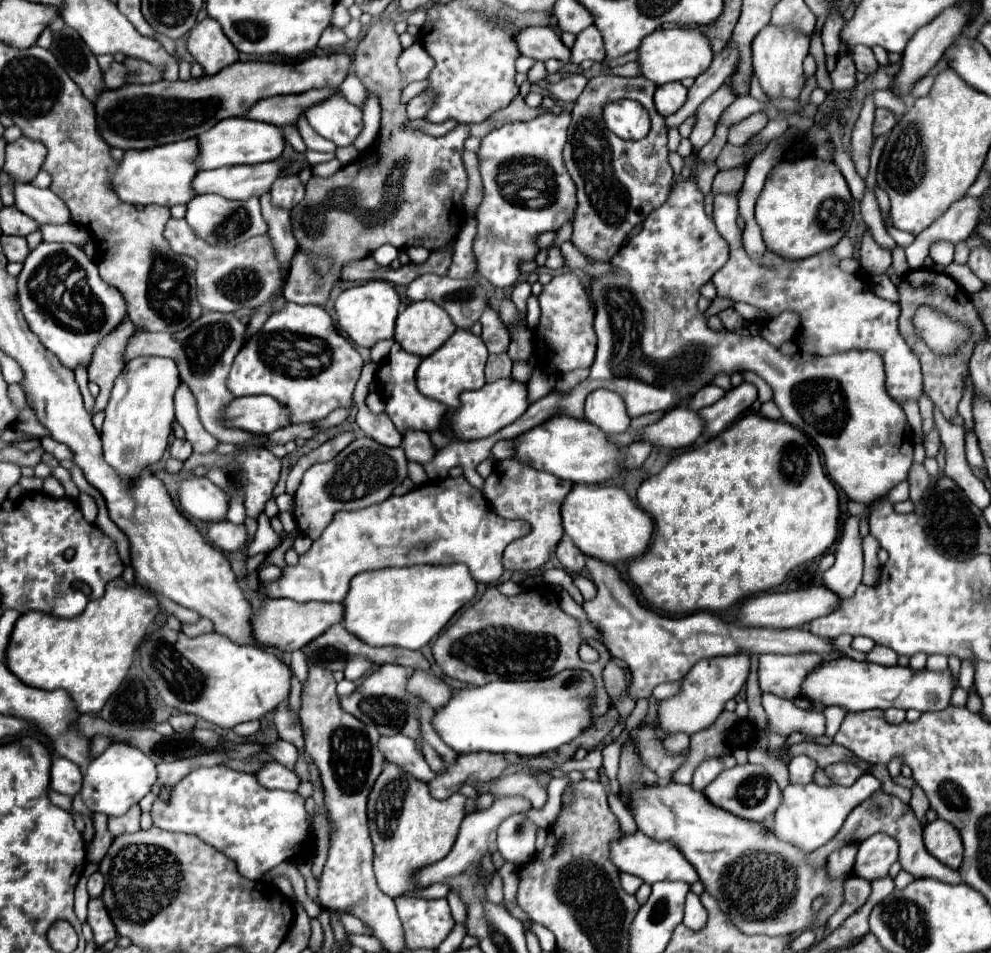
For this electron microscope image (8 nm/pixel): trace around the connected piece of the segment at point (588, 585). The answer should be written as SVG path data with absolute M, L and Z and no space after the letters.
M584 575L573 577L574 584L578 587L585 600L593 599L597 594L597 588L592 580Z

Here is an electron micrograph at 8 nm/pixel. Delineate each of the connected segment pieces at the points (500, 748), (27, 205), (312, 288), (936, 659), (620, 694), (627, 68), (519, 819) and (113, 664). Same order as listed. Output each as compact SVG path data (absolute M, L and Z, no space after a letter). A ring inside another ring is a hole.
M563 670L553 678L537 682L489 682L485 686L469 686L455 690L445 706L435 710L433 728L439 738L457 754L469 752L515 752L519 756L539 756L557 750L561 744L577 738L589 724L589 704L593 698L593 678L583 670Z
M15 184L15 206L43 224L69 224L71 214L49 188L37 188L33 184Z
M387 20L375 22L359 42L353 58L355 74L367 90L377 92L381 98L383 118L379 140L369 146L361 158L337 170L333 176L311 176L303 202L291 210L293 234L299 248L305 252L299 252L289 268L283 290L283 296L289 302L323 306L329 300L333 286L341 280L341 270L349 262L373 254L373 250L383 244L391 244L399 250L409 246L439 250L457 236L449 230L457 230L465 222L461 198L467 190L467 174L461 152L469 128L459 124L439 138L405 128L405 106L399 102L401 76L395 66L403 48L393 26L395 24ZM439 168L445 170L445 176L437 186L429 186L427 180ZM307 254L331 254L331 272L327 276L313 274Z
M929 656L927 658L927 670L945 672L947 670L947 658L945 656Z
M613 660L603 670L603 684L605 684L605 690L611 696L615 706L619 706L619 708L631 708L633 706L633 700L629 696L625 696L625 690L627 690L625 674Z
M627 62L625 66L603 68L603 72L613 72L613 74L621 74L621 76L639 76L639 66L637 66L637 62Z
M513 814L501 822L497 832L497 848L501 856L517 866L529 862L535 854L537 824L531 822L525 814Z
M115 578L107 584L105 596L91 600L87 608L75 618L57 618L53 614L45 614L39 610L25 612L11 634L9 650L7 650L7 668L27 686L41 688L41 690L57 690L63 688L75 700L81 714L95 714L103 708L107 698L121 686L125 680L129 666L135 658L137 646L145 640L147 628L159 614L161 606L151 590L141 588L139 584L125 584L123 578Z

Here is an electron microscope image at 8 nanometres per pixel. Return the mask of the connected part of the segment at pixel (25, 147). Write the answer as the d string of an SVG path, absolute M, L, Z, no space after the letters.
M23 136L17 142L7 144L3 172L11 176L11 182L33 182L45 156L47 150L41 142L33 142Z

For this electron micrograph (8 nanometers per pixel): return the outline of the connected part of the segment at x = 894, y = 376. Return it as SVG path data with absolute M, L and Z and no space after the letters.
M741 190L733 194L715 194L713 200L715 226L719 234L729 242L731 250L727 264L715 272L711 280L715 284L717 296L729 298L731 302L747 302L765 312L769 318L777 318L785 310L799 314L799 326L803 334L801 352L813 356L829 356L851 348L875 350L885 362L887 394L893 400L917 400L923 390L919 358L913 354L913 350L909 350L907 342L897 330L899 304L873 294L867 278L843 272L839 268L839 258L833 254L833 248L803 260L787 260L767 250L761 260L751 260L743 246L743 230L737 224L739 196Z

